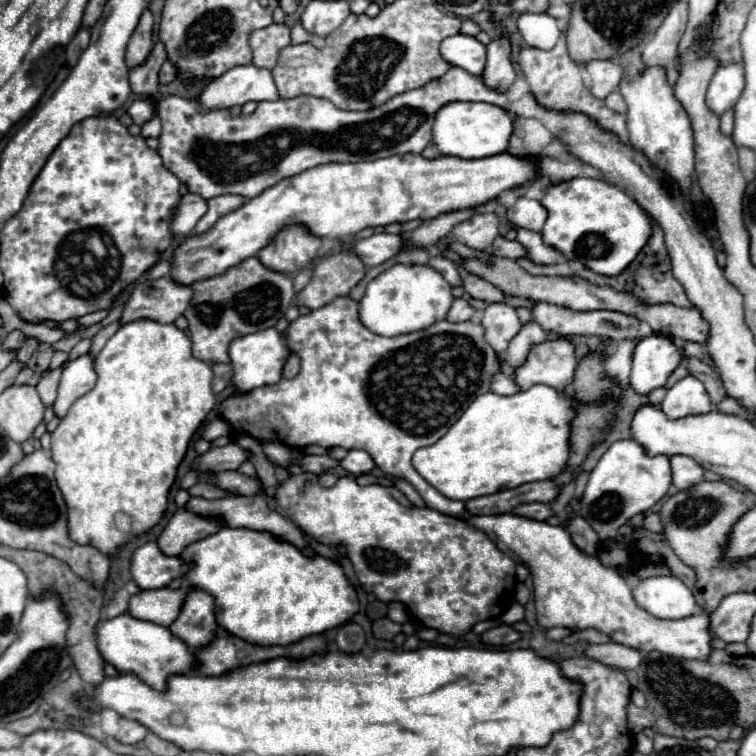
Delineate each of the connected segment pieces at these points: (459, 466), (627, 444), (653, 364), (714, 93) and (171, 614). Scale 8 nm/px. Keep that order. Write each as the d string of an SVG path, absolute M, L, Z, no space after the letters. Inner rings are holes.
M534 385L528 391L514 393L514 395L508 395L508 397L488 391L486 395L478 395L474 399L474 403L470 403L470 407L458 419L458 423L454 423L454 427L450 427L448 433L442 439L438 439L438 443L434 443L430 447L420 447L412 457L412 465L420 473L420 477L426 479L434 489L438 489L444 497L456 499L456 501L468 501L468 499L474 499L474 497L480 497L480 495L492 495L492 493L498 493L498 491L504 491L504 489L520 487L522 483L554 479L554 475L558 475L558 471L562 471L568 463L568 439L570 439L570 419L572 417L574 417L574 399L570 399L568 393L558 393L548 385Z
M632 439L616 441L600 457L596 467L590 471L586 489L580 499L580 515L598 533L602 545L610 545L616 539L618 529L638 513L654 507L672 485L670 459L666 455L650 457L642 445Z
M654 333L640 339L632 357L630 387L640 395L648 395L652 389L664 387L680 361L682 349L668 335Z
M742 63L720 67L706 91L706 105L716 115L722 115L734 107L744 89L744 69Z
M188 585L180 589L154 589L154 591L140 591L128 603L128 613L136 619L150 621L162 627L170 627L170 623L178 617L182 601L188 593Z

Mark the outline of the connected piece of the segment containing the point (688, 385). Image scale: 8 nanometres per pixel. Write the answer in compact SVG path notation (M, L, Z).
M694 375L680 379L672 389L668 389L660 407L670 419L680 419L686 415L698 415L698 413L712 411L710 397L704 385Z

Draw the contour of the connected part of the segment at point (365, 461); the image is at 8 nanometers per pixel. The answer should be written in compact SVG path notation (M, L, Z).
M352 449L348 451L348 455L340 461L340 465L354 477L358 475L364 475L364 473L370 473L374 469L374 461L372 457L366 453L366 451L360 451L360 449Z

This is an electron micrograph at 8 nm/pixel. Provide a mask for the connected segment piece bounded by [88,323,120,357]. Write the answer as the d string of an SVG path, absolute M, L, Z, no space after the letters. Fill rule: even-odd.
M110 323L108 327L100 329L100 331L92 337L92 347L90 347L90 351L88 351L90 357L96 357L96 355L100 353L100 349L102 349L102 347L106 345L106 341L108 341L116 331L118 331L118 327L120 327L118 323Z

